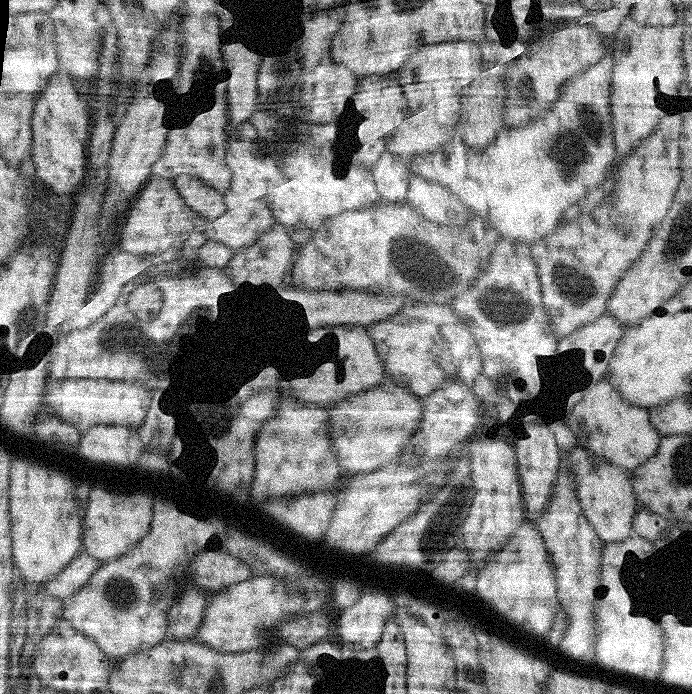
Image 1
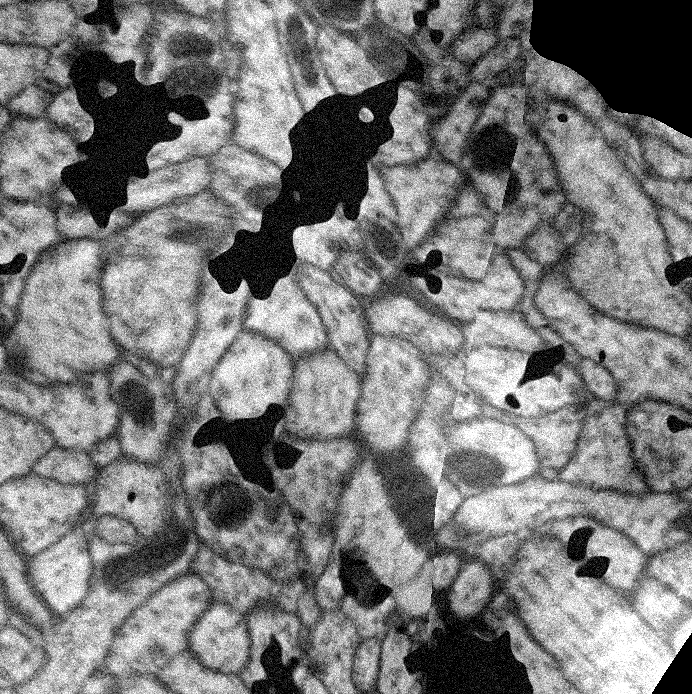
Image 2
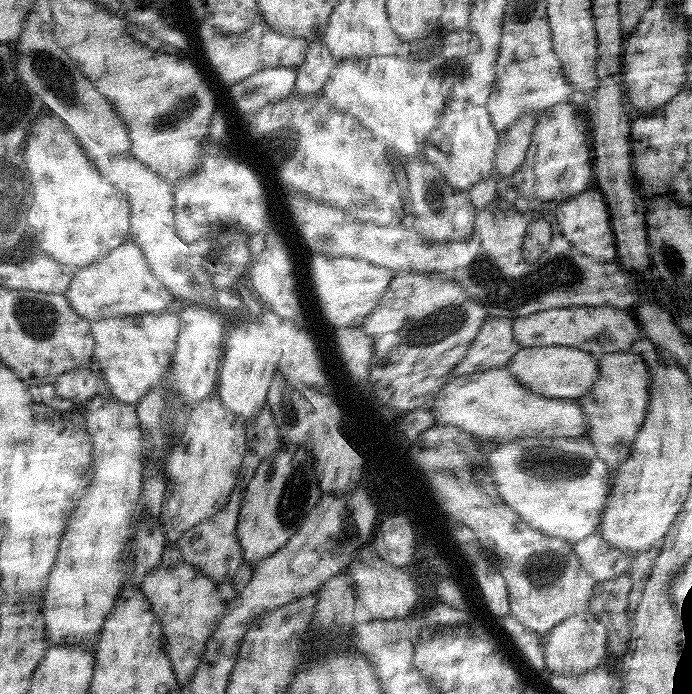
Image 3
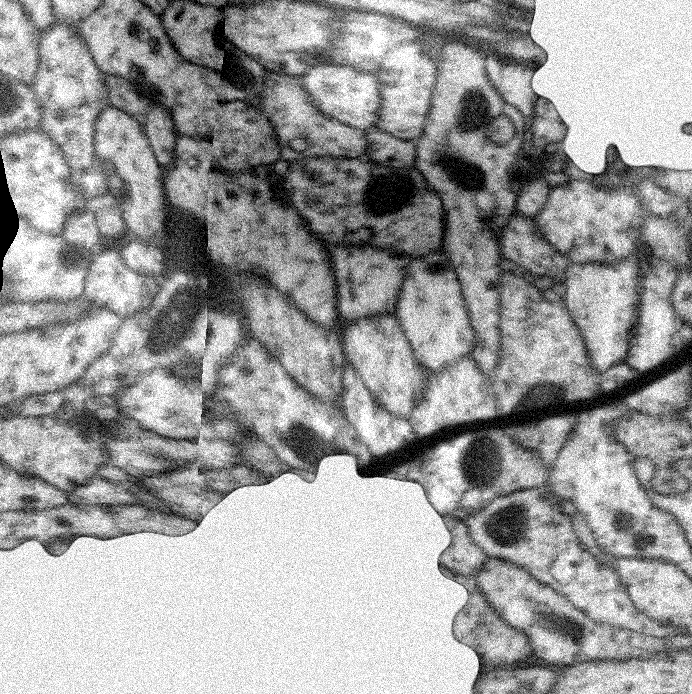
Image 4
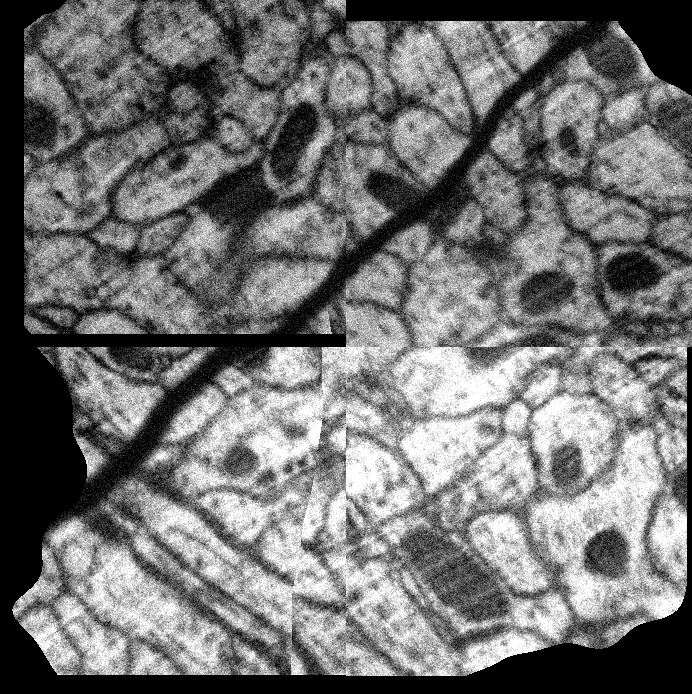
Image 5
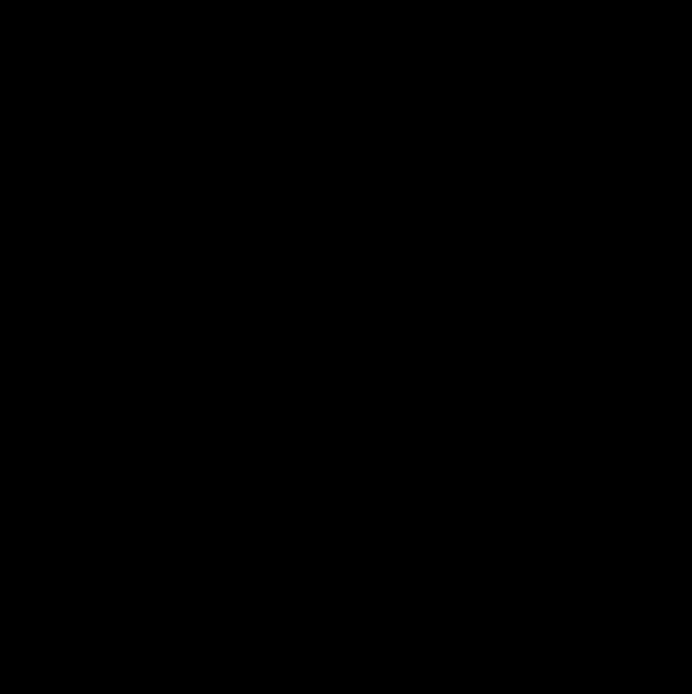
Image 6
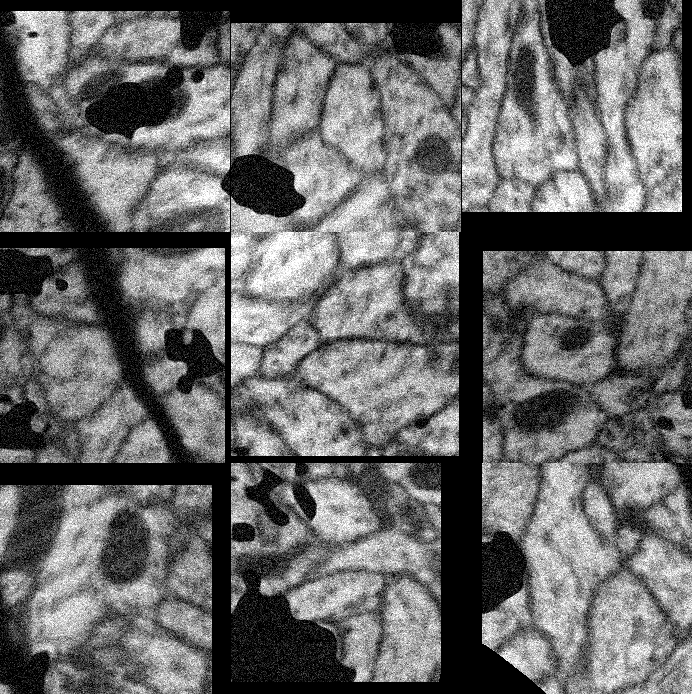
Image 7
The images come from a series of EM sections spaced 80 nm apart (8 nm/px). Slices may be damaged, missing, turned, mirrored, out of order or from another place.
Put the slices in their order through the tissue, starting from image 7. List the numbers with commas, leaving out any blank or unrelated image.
7, 2, 3, 1, 4, 5

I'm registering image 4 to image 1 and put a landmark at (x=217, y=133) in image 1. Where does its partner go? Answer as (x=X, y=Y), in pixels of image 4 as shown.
(x=663, y=174)

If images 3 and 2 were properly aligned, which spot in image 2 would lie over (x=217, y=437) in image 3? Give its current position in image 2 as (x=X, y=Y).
(x=500, y=374)

